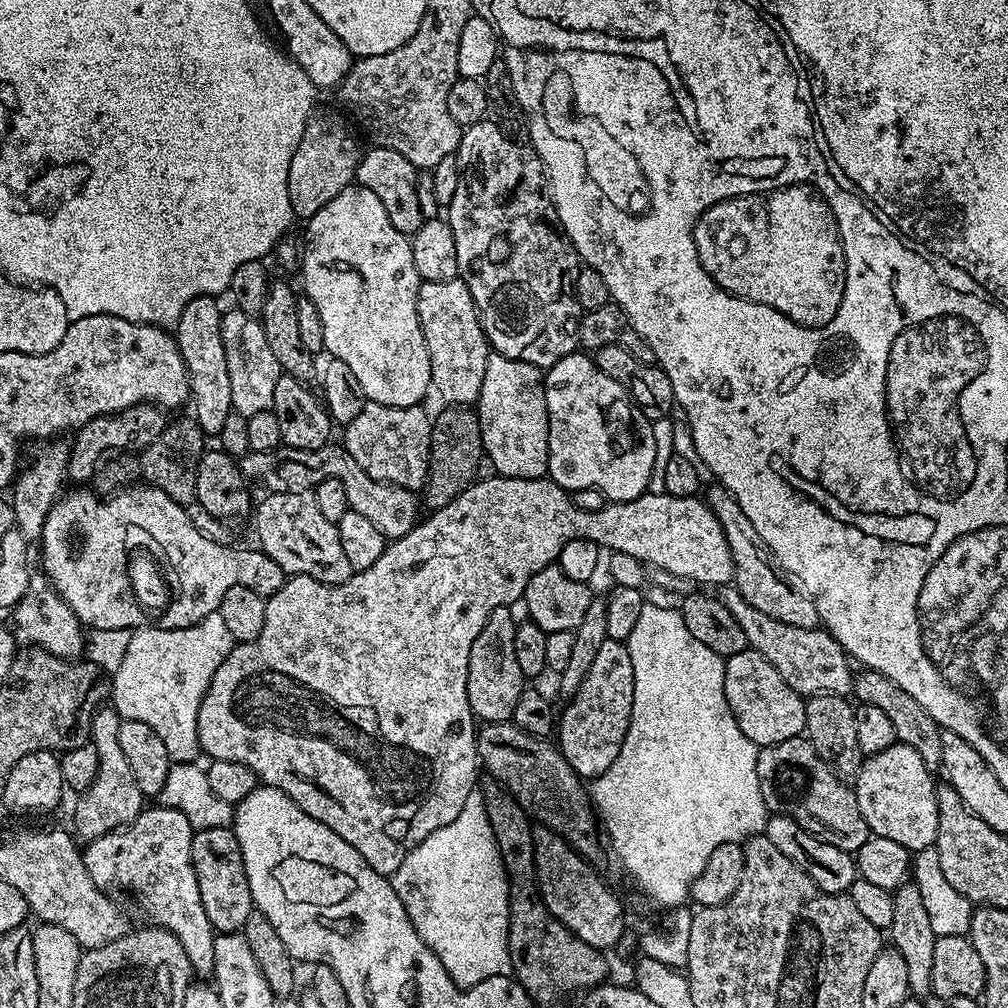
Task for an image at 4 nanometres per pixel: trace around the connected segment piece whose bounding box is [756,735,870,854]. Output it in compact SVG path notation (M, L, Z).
M799 735L786 742L763 745L756 753L756 769L758 786L762 790L762 802L768 807L769 813L791 816L808 832L813 832L820 839L838 846L838 850L843 852L855 854L868 841L868 823L866 818L862 818L862 810L858 810L855 791L841 781L826 761L816 753L811 740Z

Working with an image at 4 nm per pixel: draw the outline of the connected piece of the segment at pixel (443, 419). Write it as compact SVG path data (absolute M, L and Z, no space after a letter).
M444 406L441 409L432 420L428 476L422 488L422 504L423 507L425 504L428 510L446 507L477 479L476 471L480 468L480 460L482 464L484 450L484 443L480 440L480 417L475 411L464 406Z

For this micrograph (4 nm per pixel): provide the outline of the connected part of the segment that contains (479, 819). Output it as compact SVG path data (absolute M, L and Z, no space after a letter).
M473 790L454 822L446 822L446 826L434 830L434 834L418 842L390 879L394 894L398 894L402 906L406 906L406 914L414 930L418 930L422 942L430 946L442 966L448 968L452 981L461 988L470 988L495 976L513 975L508 949L508 875L504 873L490 818L486 818L483 791Z

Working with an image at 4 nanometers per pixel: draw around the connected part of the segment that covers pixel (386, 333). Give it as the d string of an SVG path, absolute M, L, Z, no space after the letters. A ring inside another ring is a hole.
M357 182L349 184L347 188L335 194L326 206L322 206L316 214L306 220L306 226L308 226L308 233L305 234L304 240L308 243L308 249L304 252L304 289L302 290L305 295L312 299L314 306L318 306L318 318L322 318L324 351L329 352L334 358L342 358L342 362L346 362L346 366L350 366L350 371L358 377L358 383L362 386L365 401L382 406L417 407L421 403L420 399L432 388L432 375L430 374L430 354L426 350L426 338L422 334L420 319L418 318L416 299L422 281L414 266L411 239L400 233L391 224L385 207L382 206L382 202L378 200L374 191L364 188Z

